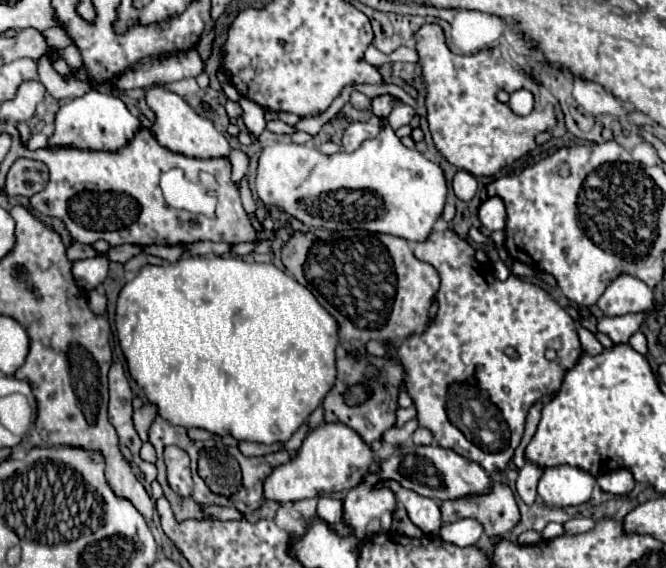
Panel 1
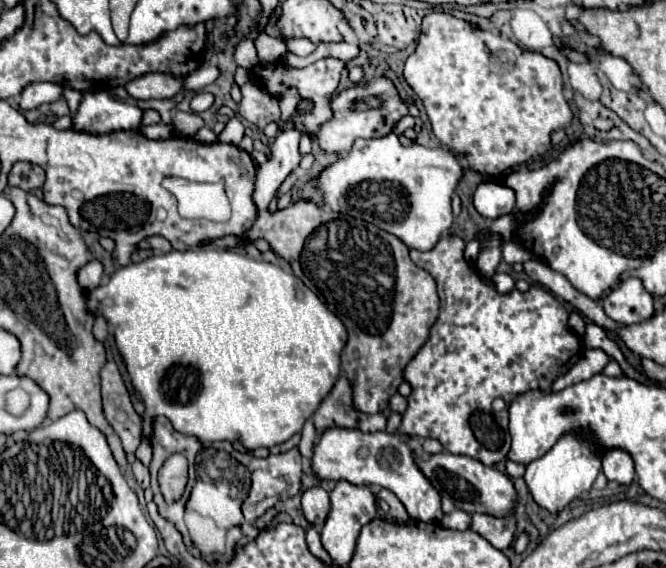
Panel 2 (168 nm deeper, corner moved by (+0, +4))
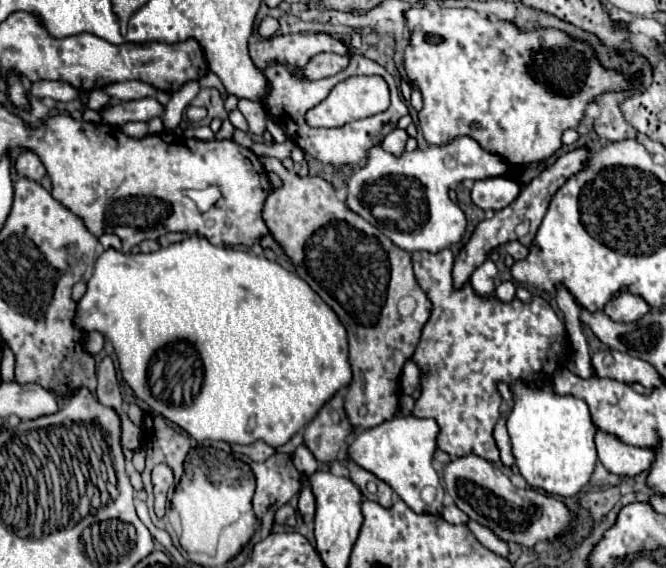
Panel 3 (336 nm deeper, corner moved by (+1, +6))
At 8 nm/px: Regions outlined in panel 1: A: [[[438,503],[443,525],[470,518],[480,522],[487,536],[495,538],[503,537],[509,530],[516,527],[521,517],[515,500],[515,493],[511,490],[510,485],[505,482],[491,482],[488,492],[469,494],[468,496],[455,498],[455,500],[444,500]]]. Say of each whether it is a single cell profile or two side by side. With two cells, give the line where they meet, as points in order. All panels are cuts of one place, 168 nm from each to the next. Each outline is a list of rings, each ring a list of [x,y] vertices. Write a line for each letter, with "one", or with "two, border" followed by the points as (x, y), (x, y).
A: one

